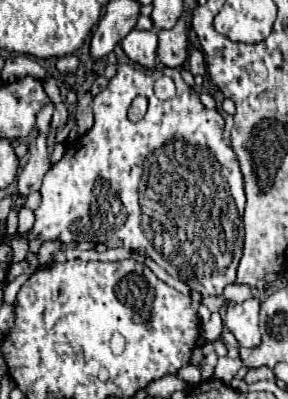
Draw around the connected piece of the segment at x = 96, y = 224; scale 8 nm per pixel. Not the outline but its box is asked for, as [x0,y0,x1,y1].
[26,65,246,295]

